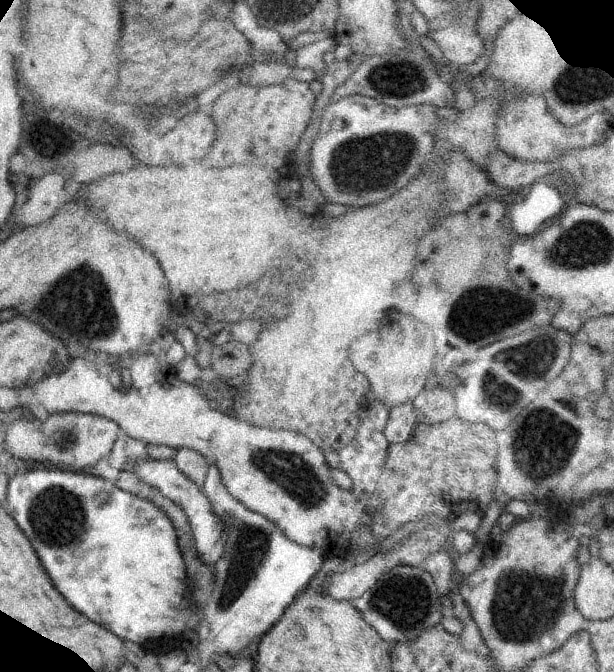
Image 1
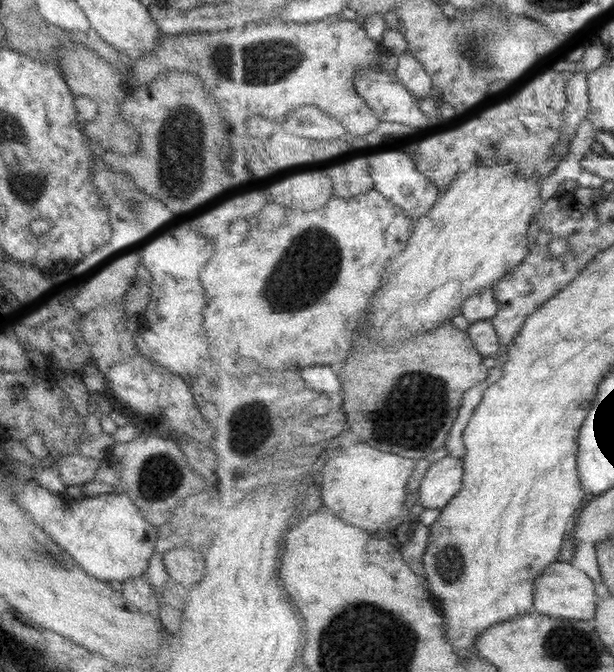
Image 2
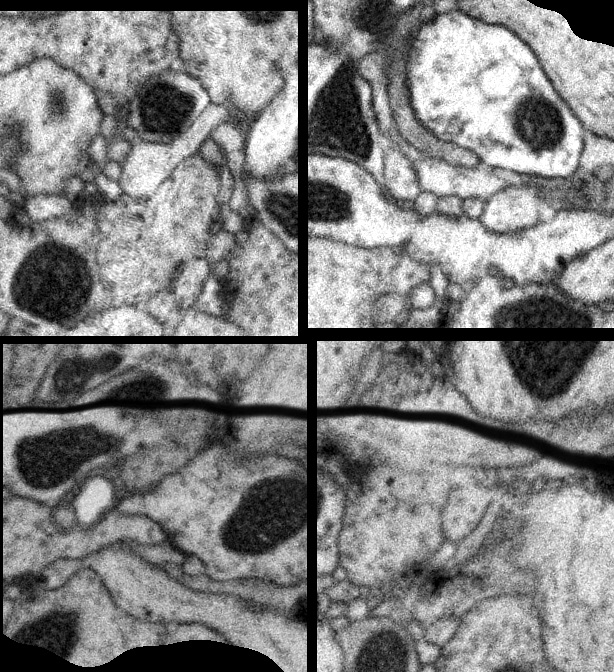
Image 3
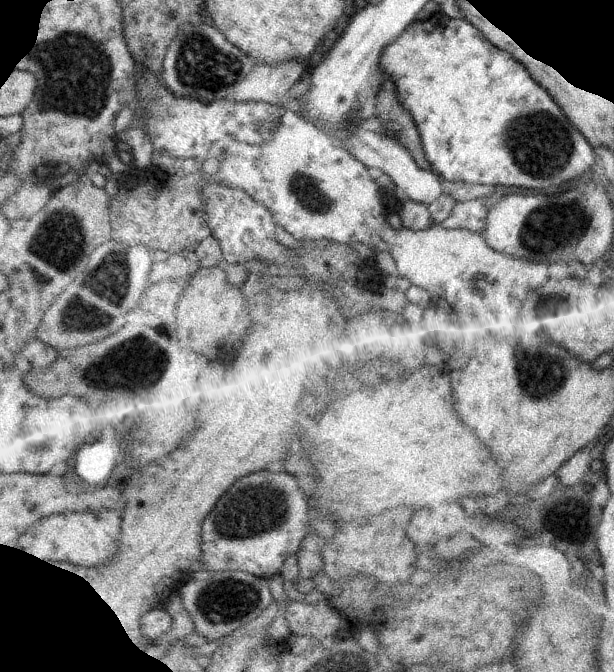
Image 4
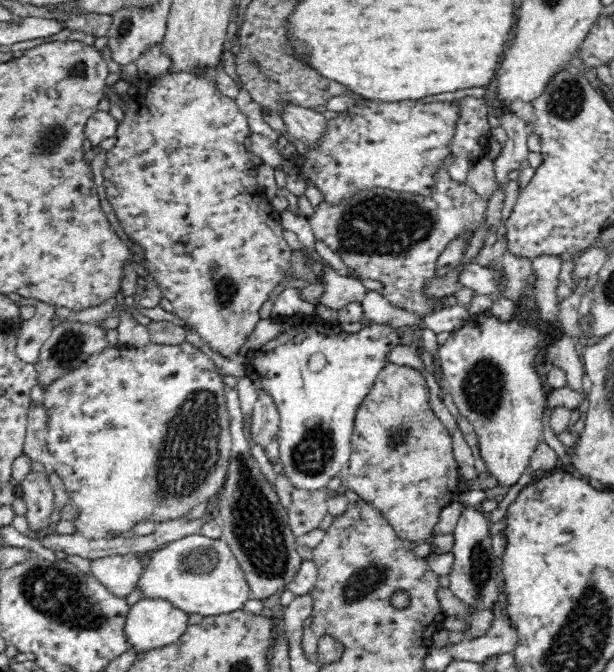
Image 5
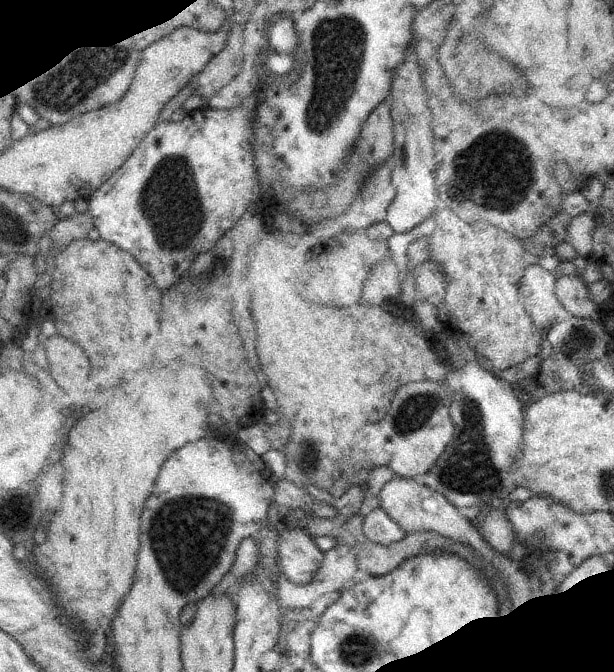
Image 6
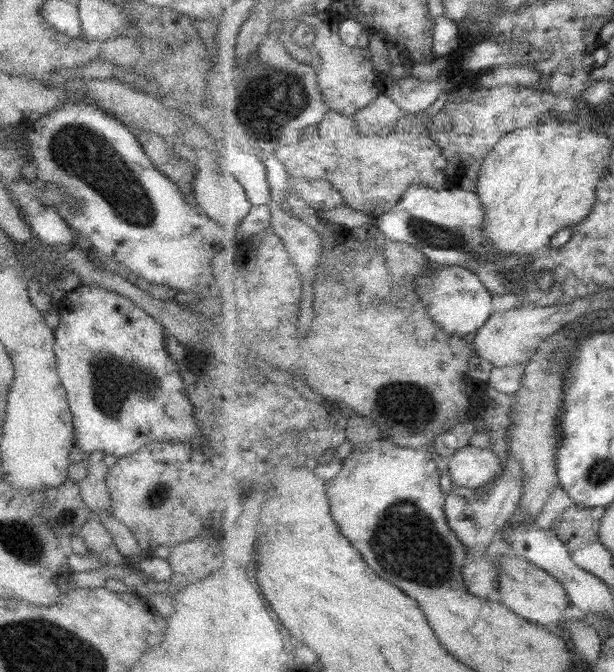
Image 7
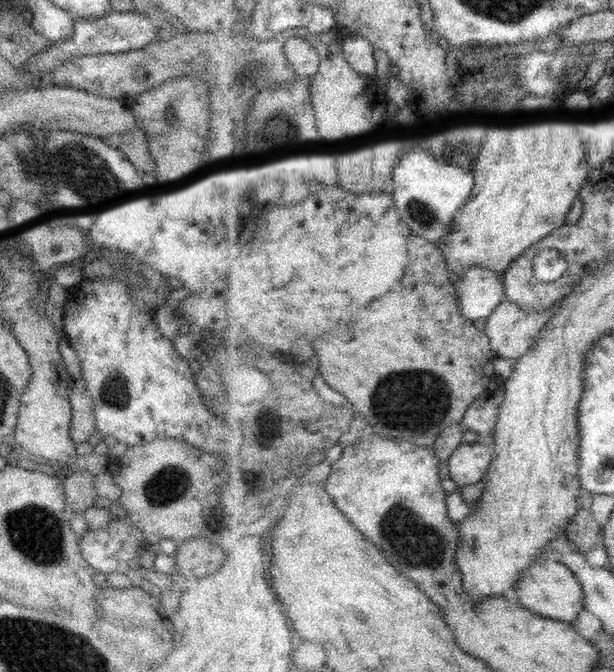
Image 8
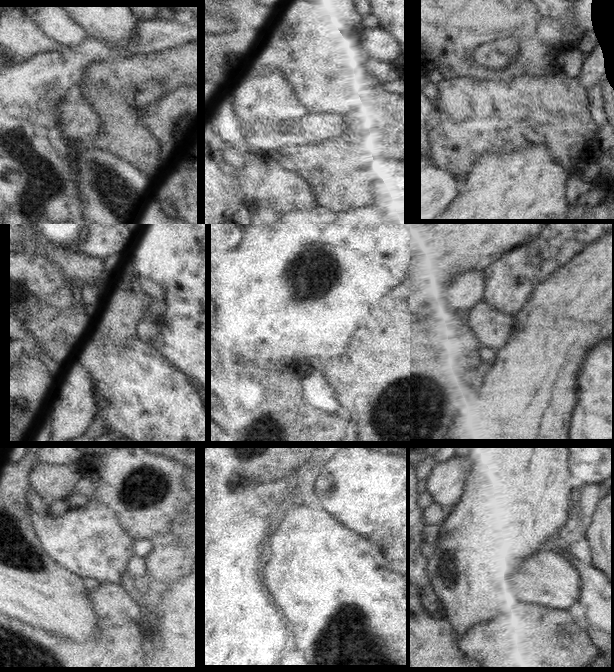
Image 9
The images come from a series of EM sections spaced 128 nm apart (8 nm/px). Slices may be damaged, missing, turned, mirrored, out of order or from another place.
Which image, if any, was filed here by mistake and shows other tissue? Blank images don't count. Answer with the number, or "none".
5

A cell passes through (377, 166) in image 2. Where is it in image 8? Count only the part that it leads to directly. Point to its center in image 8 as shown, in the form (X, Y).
(427, 194)

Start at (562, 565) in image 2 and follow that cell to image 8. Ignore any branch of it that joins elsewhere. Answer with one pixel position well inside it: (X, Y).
(551, 589)

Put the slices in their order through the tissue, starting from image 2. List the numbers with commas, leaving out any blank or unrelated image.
2, 9, 8, 7, 6, 3, 1, 4

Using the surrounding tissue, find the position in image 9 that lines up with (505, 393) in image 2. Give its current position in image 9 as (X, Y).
(498, 378)

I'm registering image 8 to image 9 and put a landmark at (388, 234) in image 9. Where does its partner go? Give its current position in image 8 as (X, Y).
(394, 224)

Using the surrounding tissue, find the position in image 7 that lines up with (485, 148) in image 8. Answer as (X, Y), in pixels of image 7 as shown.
(483, 174)

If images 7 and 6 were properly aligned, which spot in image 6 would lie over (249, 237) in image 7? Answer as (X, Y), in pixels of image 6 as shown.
(359, 234)

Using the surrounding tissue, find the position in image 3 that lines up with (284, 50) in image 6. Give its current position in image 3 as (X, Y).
(78, 500)

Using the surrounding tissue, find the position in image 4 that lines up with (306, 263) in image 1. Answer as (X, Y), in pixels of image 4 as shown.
(316, 408)

